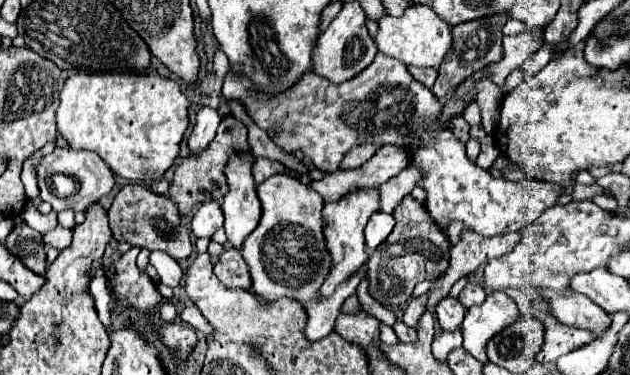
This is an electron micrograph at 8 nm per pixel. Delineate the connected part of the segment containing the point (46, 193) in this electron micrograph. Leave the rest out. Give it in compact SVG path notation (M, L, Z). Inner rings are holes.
M56 147L38 165L38 185L40 185L40 197L42 197L42 201L48 201L56 213L64 211L64 209L82 211L82 209L90 207L92 203L98 203L100 197L104 197L104 195L108 195L112 191L112 187L114 187L114 173L106 165L106 161L102 161L102 157L98 157L92 151L74 151L72 147L64 147L64 149ZM54 173L64 173L64 175L74 177L76 181L80 181L80 189L72 197L64 197L64 199L56 197L52 193L52 181L50 181Z

